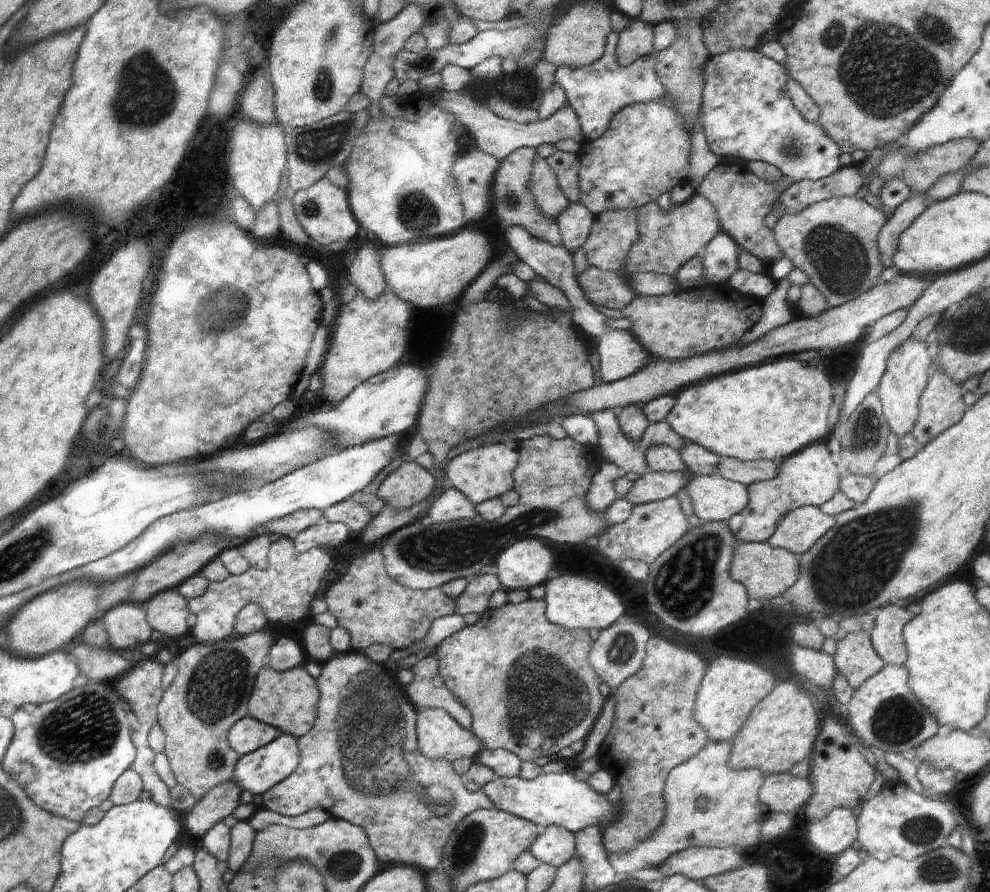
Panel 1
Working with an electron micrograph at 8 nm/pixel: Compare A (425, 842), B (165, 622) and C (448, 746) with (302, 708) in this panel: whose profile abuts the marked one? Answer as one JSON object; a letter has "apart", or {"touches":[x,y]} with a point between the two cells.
{"A":{"touches":[307,731]},"B":"apart","C":"apart"}

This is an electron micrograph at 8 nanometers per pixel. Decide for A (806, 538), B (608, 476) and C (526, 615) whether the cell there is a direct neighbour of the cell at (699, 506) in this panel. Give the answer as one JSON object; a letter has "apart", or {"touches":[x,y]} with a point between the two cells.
{"A":"apart","B":"apart","C":"apart"}

